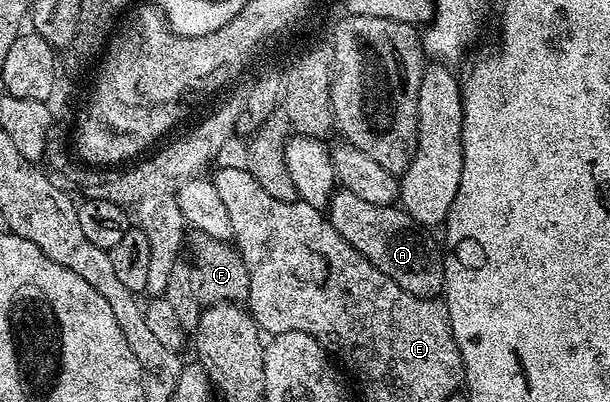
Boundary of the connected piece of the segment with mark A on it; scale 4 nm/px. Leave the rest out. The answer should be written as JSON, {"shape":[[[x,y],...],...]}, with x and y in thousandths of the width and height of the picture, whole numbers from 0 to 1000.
{"shape":[[[551,473],[536,512],[539,552],[556,577],[559,592],[575,604],[602,654],[621,664],[634,694],[654,704],[661,724],[682,739],[725,736],[730,716],[730,654],[726,629],[703,602],[695,567],[685,562],[672,530],[649,507],[616,510],[602,505],[579,480]]]}

